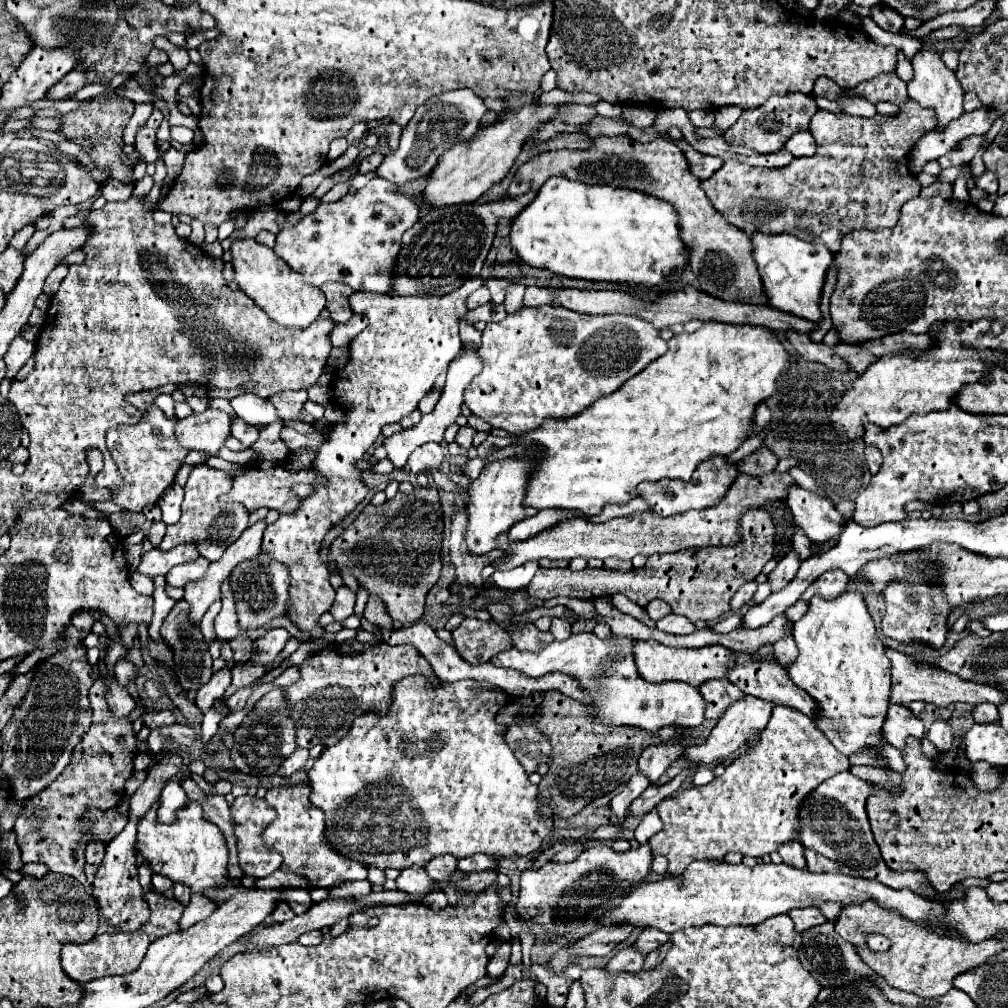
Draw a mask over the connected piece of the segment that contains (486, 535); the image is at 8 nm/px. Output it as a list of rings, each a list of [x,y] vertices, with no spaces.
[[[529,448],[527,456],[523,458],[507,458],[499,462],[491,462],[483,468],[479,478],[469,484],[469,504],[467,504],[467,550],[473,556],[483,556],[491,550],[495,550],[495,538],[501,532],[507,532],[515,522],[521,522],[533,514],[537,514],[533,508],[523,508],[523,496],[527,488],[527,476],[535,464],[537,448]]]

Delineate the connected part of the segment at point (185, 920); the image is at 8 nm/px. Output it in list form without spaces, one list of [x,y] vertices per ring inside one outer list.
[[[193,894],[191,896],[191,902],[187,904],[187,908],[183,912],[183,918],[181,918],[179,928],[189,928],[189,926],[197,924],[199,920],[211,916],[215,908],[217,908],[217,902],[213,898],[205,896],[205,894]]]

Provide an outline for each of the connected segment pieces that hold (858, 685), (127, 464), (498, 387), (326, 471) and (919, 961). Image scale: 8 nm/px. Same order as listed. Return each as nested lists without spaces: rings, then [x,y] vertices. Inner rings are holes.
[[[845,592],[837,600],[813,598],[807,614],[793,624],[793,638],[799,648],[795,664],[789,666],[789,678],[795,686],[805,690],[817,702],[815,726],[825,738],[845,756],[859,754],[861,750],[881,750],[885,744],[883,722],[891,696],[891,660],[885,656],[883,642],[875,630],[873,618],[867,612],[863,596],[859,592]]]
[[[151,406],[149,412],[143,414],[143,420],[135,424],[135,428],[119,428],[107,434],[107,448],[121,476],[125,478],[123,492],[121,488],[115,492],[115,502],[125,510],[141,512],[143,506],[157,502],[161,494],[171,486],[171,480],[175,478],[181,462],[189,452],[185,448],[179,448],[175,440],[175,420],[177,418],[165,418],[157,406]]]
[[[549,306],[525,308],[521,312],[507,314],[501,322],[487,322],[479,348],[483,370],[467,386],[465,404],[475,416],[483,418],[493,428],[503,428],[509,434],[519,436],[535,430],[547,416],[563,418],[579,414],[595,400],[619,390],[625,380],[639,374],[649,362],[657,360],[665,352],[667,342],[659,336],[659,330],[641,318],[623,314],[589,316]]]
[[[355,292],[349,298],[351,310],[355,314],[363,314],[369,318],[369,326],[351,340],[351,358],[349,364],[337,372],[331,388],[333,396],[339,404],[339,408],[347,414],[345,424],[335,424],[327,432],[327,442],[319,446],[319,454],[315,460],[317,472],[327,476],[329,484],[315,486],[315,494],[303,498],[303,508],[295,512],[295,516],[279,516],[277,522],[269,524],[263,534],[263,552],[269,554],[273,560],[287,566],[291,576],[291,588],[289,588],[289,610],[287,618],[303,632],[303,638],[299,642],[311,642],[311,640],[323,640],[325,630],[319,626],[319,618],[329,612],[335,590],[329,584],[329,570],[325,562],[319,556],[319,550],[323,546],[325,534],[339,524],[345,516],[349,516],[359,502],[363,502],[369,494],[369,488],[361,480],[361,470],[355,466],[355,460],[363,458],[363,454],[375,444],[375,440],[381,434],[381,428],[385,424],[401,422],[401,418],[409,416],[419,400],[433,388],[435,378],[447,368],[447,364],[459,354],[461,340],[459,340],[459,326],[457,320],[467,312],[465,308],[465,296],[459,298],[459,292],[451,292],[447,296],[391,296],[391,294],[379,294],[379,292]]]
[[[869,900],[867,904],[861,904],[861,906],[853,904],[843,908],[839,920],[835,922],[835,930],[839,932],[841,938],[851,942],[857,948],[857,954],[861,956],[861,960],[879,976],[883,976],[891,986],[919,996],[927,996],[927,998],[947,994],[953,988],[951,980],[959,972],[967,972],[983,964],[983,960],[987,960],[989,956],[995,956],[995,952],[1001,952],[1007,944],[1007,940],[1003,938],[991,938],[979,944],[971,944],[963,940],[935,936],[933,932],[927,932],[927,928],[923,928],[921,924],[911,924],[909,920],[895,916],[895,912],[881,912],[881,908]],[[869,934],[883,934],[885,938],[889,938],[891,942],[889,950],[871,952],[867,946]]]

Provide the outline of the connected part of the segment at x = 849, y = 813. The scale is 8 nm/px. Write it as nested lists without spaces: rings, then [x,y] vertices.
[[[841,772],[841,774],[835,774],[833,778],[825,780],[817,790],[813,790],[807,796],[807,802],[803,802],[803,808],[799,814],[799,822],[801,822],[799,842],[805,848],[815,850],[817,854],[821,854],[829,860],[837,860],[837,862],[853,868],[857,872],[857,876],[861,876],[861,878],[877,880],[895,890],[911,888],[913,892],[919,892],[921,896],[933,898],[935,892],[931,892],[931,884],[927,884],[927,876],[923,876],[923,872],[899,874],[899,872],[891,872],[891,868],[887,868],[887,864],[883,864],[879,846],[873,840],[867,812],[865,812],[865,802],[871,796],[871,792],[873,792],[873,786],[863,782],[861,778],[853,776],[851,772]]]

